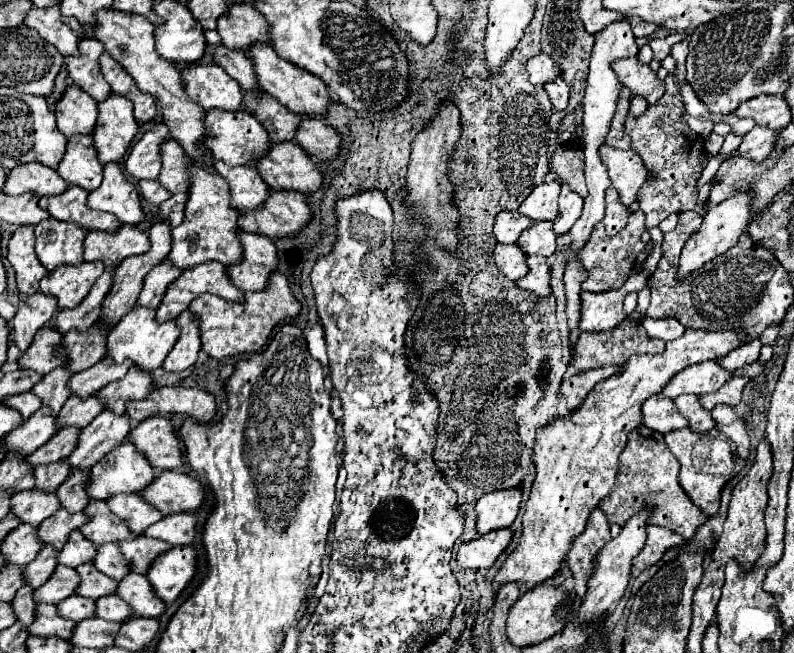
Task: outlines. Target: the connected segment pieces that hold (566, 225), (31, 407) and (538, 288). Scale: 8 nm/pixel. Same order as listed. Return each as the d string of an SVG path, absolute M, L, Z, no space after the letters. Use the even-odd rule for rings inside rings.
M561 184L561 194L559 194L559 216L553 220L553 232L557 236L567 234L571 226L579 220L583 210L583 198L577 196L575 192L569 190L569 186Z
M21 392L21 394L13 394L13 396L7 396L3 400L5 406L11 406L15 410L21 412L23 418L29 418L33 412L37 412L41 408L41 402L39 398L33 394L33 392Z
M527 256L525 258L529 272L519 278L515 284L523 290L535 292L537 296L549 296L551 288L549 288L549 266L545 264L543 256Z

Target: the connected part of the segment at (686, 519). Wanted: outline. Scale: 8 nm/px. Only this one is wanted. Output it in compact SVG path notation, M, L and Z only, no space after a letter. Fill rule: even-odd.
M639 426L629 434L627 448L623 450L621 456L647 456L647 458L643 462L639 462L637 458L633 458L635 462L631 462L631 458L625 458L625 462L621 464L621 472L617 476L617 484L615 484L611 496L599 504L599 508L605 512L607 520L611 524L625 526L627 520L633 518L637 512L647 510L649 524L665 526L665 528L681 534L685 540L689 540L693 536L695 528L699 524L703 524L707 520L707 516L697 506L691 504L691 500L685 496L683 488L679 486L679 480L677 480L679 464L677 464L675 456L671 454L671 450L667 448L663 436L659 434L659 440L657 440L655 432L649 432L647 428Z

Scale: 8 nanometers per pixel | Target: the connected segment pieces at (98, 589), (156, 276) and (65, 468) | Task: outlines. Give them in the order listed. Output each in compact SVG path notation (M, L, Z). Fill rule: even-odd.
M81 564L75 568L77 574L79 574L79 586L75 588L75 592L79 596L85 596L85 598L101 598L101 596L107 596L107 594L113 594L115 592L115 586L117 582L109 576L105 576L103 572L99 572L93 564Z
M159 264L155 266L143 280L143 290L137 298L139 308L157 308L163 300L165 288L179 276L181 270L173 268L171 264Z
M65 460L33 468L35 488L41 490L41 492L53 492L53 490L57 490L57 486L65 480L65 476L69 474L69 470L71 468L69 468L69 464L65 464Z

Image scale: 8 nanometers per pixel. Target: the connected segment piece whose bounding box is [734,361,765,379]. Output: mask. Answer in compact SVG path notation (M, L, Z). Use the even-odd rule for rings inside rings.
M755 361L752 364L745 365L744 367L742 367L742 369L736 369L734 371L734 376L747 376L750 379L753 379L759 374L761 374L764 368L765 366Z

